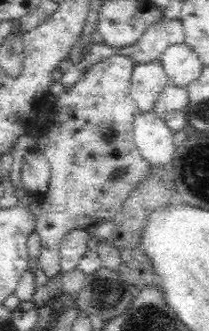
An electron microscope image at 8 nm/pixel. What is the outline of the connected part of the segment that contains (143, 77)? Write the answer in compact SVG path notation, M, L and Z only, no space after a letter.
M159 61L135 64L131 71L130 93L141 113L154 112L158 97L169 84Z

